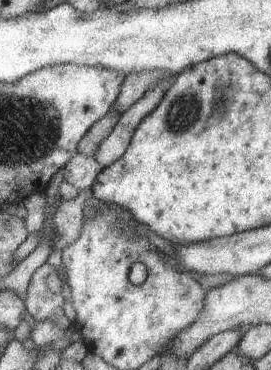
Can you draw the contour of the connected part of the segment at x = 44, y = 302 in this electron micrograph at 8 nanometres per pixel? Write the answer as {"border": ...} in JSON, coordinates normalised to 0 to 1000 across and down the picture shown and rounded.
{"border":[[[155,714],[114,749],[92,811],[96,838],[133,870],[181,865],[225,889],[262,876],[232,841],[229,751],[199,719]]]}

